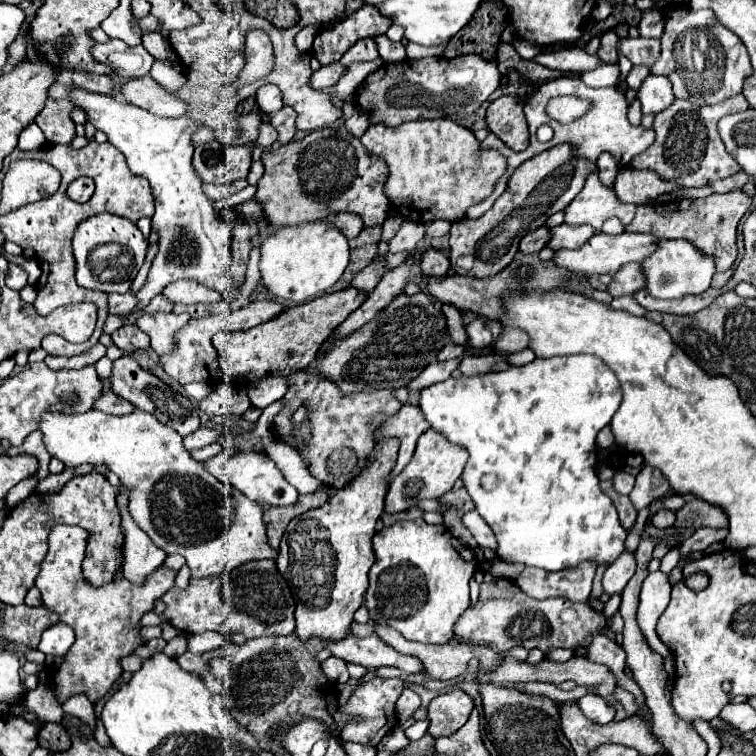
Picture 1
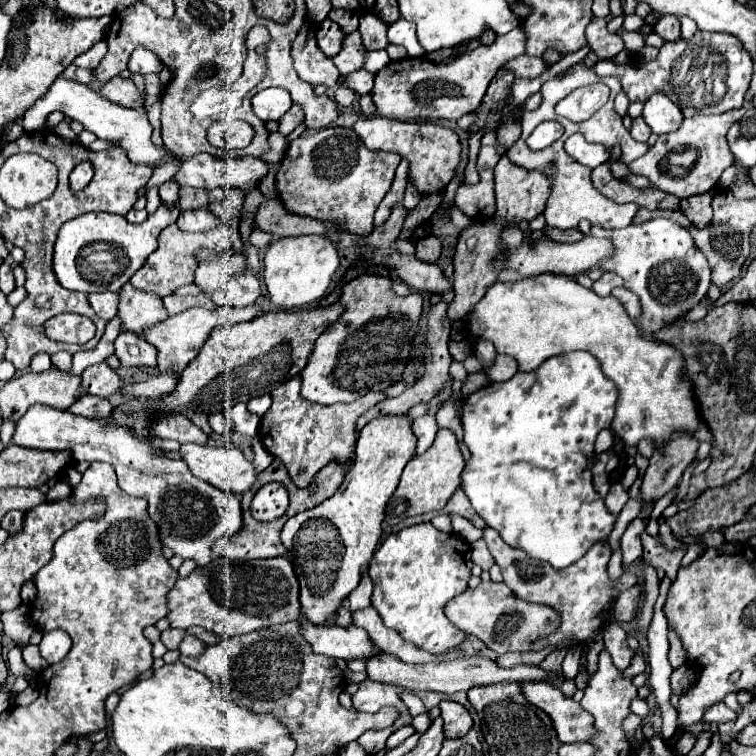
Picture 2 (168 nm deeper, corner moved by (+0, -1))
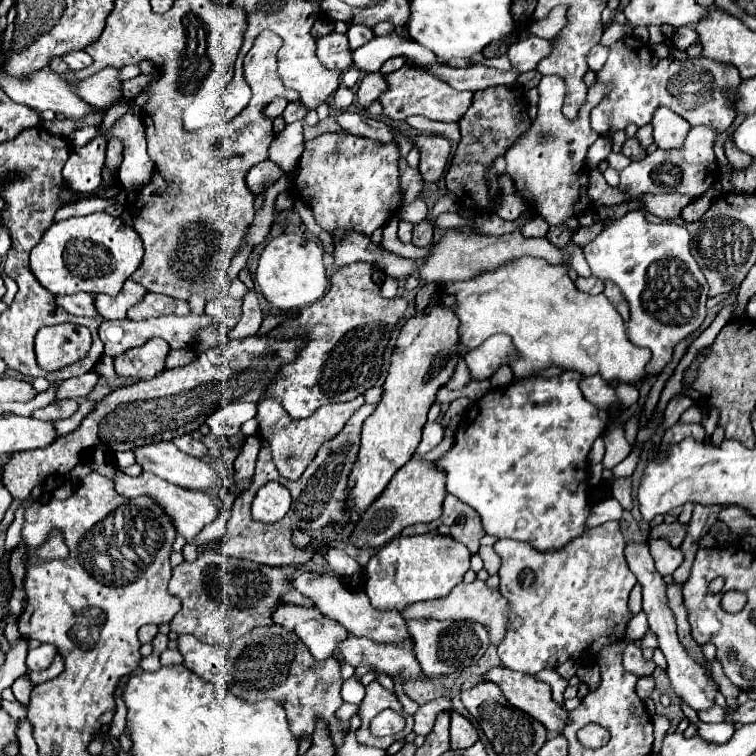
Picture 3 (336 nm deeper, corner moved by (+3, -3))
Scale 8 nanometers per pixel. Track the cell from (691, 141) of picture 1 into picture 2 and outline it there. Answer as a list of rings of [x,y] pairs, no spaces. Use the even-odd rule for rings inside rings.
[[[745,107],[737,111],[725,111],[725,115],[693,115],[685,117],[677,131],[669,135],[659,135],[657,143],[639,159],[629,163],[629,171],[635,175],[647,177],[657,189],[671,193],[679,199],[687,199],[693,195],[701,195],[711,191],[717,183],[721,173],[733,165],[733,153],[729,151],[725,133],[731,123],[739,121],[745,115]],[[681,155],[679,165],[671,165],[671,157]]]

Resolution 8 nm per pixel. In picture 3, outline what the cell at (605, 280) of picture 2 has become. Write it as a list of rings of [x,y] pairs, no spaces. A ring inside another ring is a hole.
[[[578,277],[578,279],[574,281],[574,285],[576,285],[580,291],[590,293],[590,295],[598,295],[598,293],[602,293],[602,281],[600,281],[598,277],[588,277],[588,279]]]

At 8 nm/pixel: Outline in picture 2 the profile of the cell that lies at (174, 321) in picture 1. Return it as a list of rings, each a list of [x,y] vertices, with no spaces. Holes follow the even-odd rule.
[[[127,283],[119,295],[119,315],[125,327],[137,335],[141,335],[141,331],[147,331],[153,323],[161,323],[161,319],[169,317],[165,305],[161,303],[161,297],[137,291],[131,287],[131,283]]]

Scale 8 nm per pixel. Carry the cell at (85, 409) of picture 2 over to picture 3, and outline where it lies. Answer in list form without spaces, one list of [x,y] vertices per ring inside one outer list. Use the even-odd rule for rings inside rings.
[[[62,399],[62,401],[52,401],[48,407],[42,407],[42,409],[36,409],[32,413],[34,419],[40,419],[40,421],[58,421],[58,419],[66,419],[70,415],[74,415],[78,409],[78,403],[74,399]]]

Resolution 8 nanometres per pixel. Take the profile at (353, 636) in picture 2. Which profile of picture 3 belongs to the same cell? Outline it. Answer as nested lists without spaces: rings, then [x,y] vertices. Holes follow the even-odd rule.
[[[278,603],[272,621],[284,629],[294,631],[310,649],[314,659],[328,659],[338,649],[338,643],[348,637],[348,631],[336,621],[320,615],[316,607],[300,607],[292,603]]]

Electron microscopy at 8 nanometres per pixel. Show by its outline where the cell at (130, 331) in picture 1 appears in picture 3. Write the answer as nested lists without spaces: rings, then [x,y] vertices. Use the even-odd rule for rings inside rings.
[[[152,337],[144,345],[128,349],[126,353],[118,355],[114,359],[116,373],[122,377],[152,379],[164,371],[168,353],[170,353],[170,345],[160,337]]]

